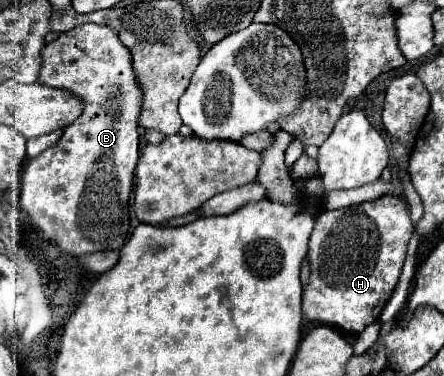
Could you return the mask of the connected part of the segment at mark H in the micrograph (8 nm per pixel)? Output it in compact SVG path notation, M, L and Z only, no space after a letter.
M382 196L378 200L362 202L358 206L348 206L342 210L324 210L318 216L314 232L310 236L310 280L302 300L304 316L308 320L336 326L354 334L360 334L368 324L374 324L380 318L388 298L392 296L394 286L398 284L412 232L414 226L410 220L408 204L400 196Z

